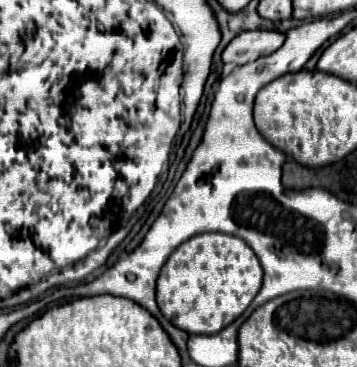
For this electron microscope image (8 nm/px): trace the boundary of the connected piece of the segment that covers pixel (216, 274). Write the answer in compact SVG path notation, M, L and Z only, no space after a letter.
M203 233L181 243L157 279L161 313L187 333L213 335L231 325L255 299L263 283L263 269L255 251L239 237Z

